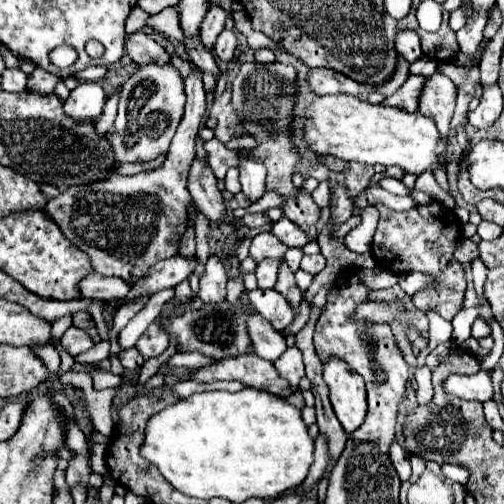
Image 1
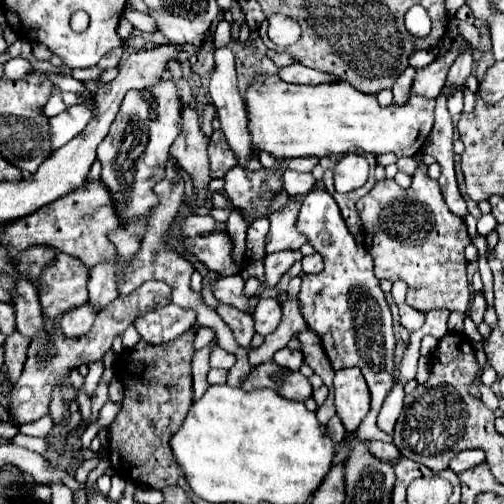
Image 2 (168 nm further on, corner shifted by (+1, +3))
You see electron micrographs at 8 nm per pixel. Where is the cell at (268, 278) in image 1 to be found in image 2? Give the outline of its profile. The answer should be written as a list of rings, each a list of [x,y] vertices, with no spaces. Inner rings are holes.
[[[275,252],[275,254],[267,254],[265,256],[265,282],[259,286],[257,294],[261,294],[265,288],[275,286],[281,276],[297,262],[301,260],[301,252]]]

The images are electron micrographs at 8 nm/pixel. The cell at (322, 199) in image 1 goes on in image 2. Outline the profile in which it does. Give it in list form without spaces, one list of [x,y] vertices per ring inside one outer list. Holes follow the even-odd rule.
[[[287,170],[283,176],[283,186],[289,194],[309,194],[315,188],[315,178],[311,174],[301,174],[301,172],[293,172]]]

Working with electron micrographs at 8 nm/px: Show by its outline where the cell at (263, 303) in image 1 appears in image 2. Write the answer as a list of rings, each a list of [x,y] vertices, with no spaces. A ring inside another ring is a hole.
[[[259,298],[257,308],[253,312],[255,332],[259,332],[263,336],[271,334],[277,328],[277,324],[281,322],[281,316],[283,316],[283,312],[281,312],[281,304],[277,300],[273,300],[273,298]]]

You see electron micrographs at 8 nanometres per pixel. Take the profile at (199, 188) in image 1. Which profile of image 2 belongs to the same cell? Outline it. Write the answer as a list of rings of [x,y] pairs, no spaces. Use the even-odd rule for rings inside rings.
[[[185,106],[183,108],[183,130],[171,146],[171,156],[177,158],[181,168],[191,176],[193,186],[197,190],[207,188],[211,182],[207,144],[209,144],[209,138],[203,136],[201,132],[197,112]]]

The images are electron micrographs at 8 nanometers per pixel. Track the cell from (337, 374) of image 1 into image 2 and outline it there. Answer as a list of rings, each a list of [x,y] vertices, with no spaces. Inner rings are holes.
[[[359,368],[335,372],[335,410],[347,432],[355,432],[369,412],[369,390]]]

